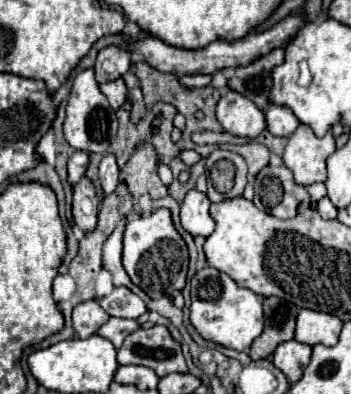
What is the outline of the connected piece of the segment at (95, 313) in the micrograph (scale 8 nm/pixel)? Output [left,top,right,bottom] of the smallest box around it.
[73,300,109,338]

